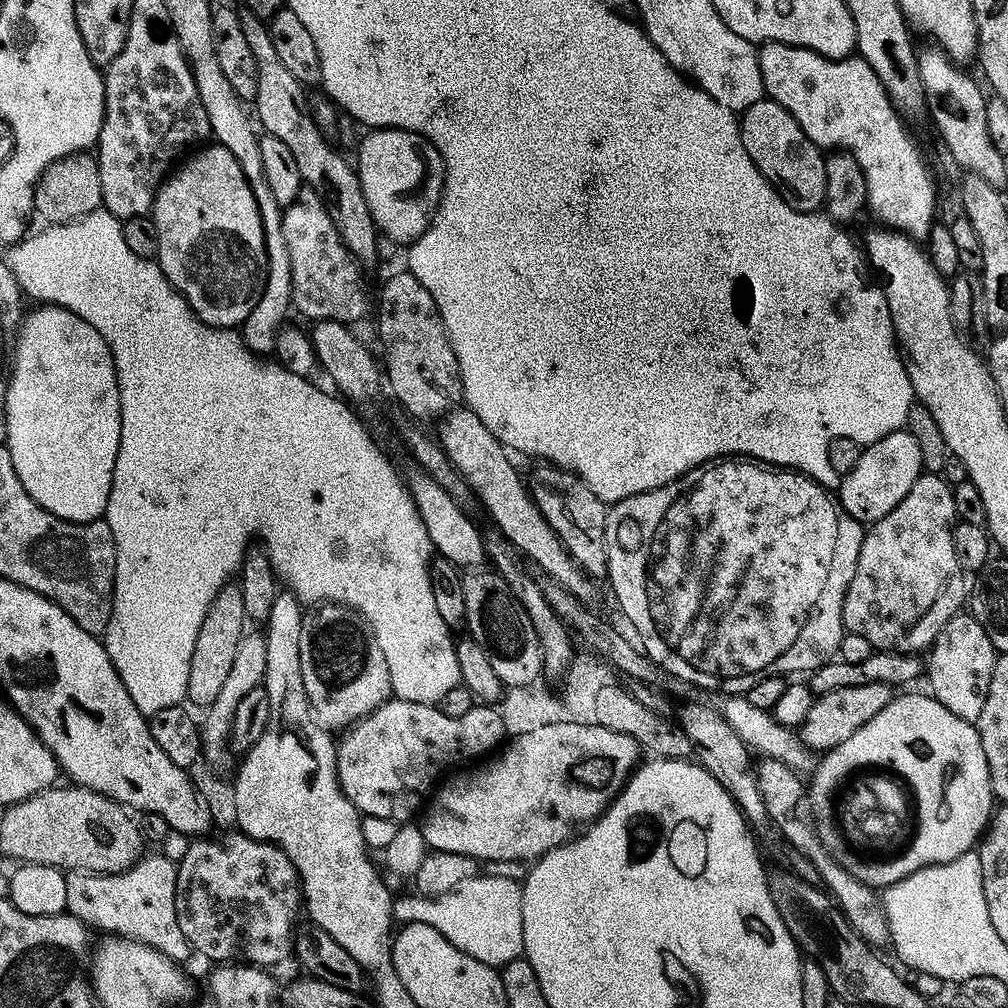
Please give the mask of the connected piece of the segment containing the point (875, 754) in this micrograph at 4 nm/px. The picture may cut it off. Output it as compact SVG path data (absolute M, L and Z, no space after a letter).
M924 694L924 696L893 695L892 701L886 706L882 706L882 710L878 710L878 714L874 714L874 718L870 718L870 722L866 722L866 726L862 726L862 730L854 730L854 734L850 734L850 738L846 738L846 742L842 742L842 746L823 753L819 757L818 764L824 768L818 769L819 767L817 767L811 773L811 775L813 774L812 781L809 779L806 784L806 808L816 826L816 832L820 836L820 841L824 843L824 849L854 878L868 884L873 890L883 890L926 866L954 862L954 858L973 851L974 845L981 839L982 833L988 827L989 820L992 819L994 797L990 782L990 770L986 766L986 750L982 750L980 741L980 731L976 729L973 721L958 718L958 714L950 714L950 710L946 710L946 706L939 704L930 694Z

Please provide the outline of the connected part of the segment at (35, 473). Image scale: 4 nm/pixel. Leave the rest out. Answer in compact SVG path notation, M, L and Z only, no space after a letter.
M44 304L36 306L36 309L29 311L25 315L18 333L16 347L14 349L14 359L10 364L10 375L8 377L8 393L6 402L2 405L2 415L6 418L6 430L2 434L6 441L6 447L10 454L10 462L18 474L18 482L50 514L54 514L63 520L69 520L75 524L86 524L89 520L101 519L108 511L108 499L110 498L110 486L112 485L112 475L114 474L114 462L118 458L120 449L120 383L116 377L116 367L110 346L78 314L70 310L61 308L55 304Z

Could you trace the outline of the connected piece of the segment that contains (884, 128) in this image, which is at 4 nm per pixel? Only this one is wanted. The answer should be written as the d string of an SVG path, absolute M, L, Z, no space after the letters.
M765 44L759 49L760 69L762 70L762 82L764 83L765 93L773 100L783 106L790 114L794 114L794 118L798 122L798 126L802 126L802 130L806 130L806 134L812 141L820 147L821 150L843 150L849 152L856 159L858 166L862 166L862 174L866 178L866 190L868 191L868 208L878 219L881 225L887 226L889 229L903 232L906 236L911 236L917 242L927 241L933 224L937 223L936 216L936 184L932 181L932 176L928 173L928 164L924 161L924 156L920 153L920 148L916 145L914 137L908 133L908 128L904 125L905 117L897 112L893 106L892 100L886 94L886 90L882 86L882 82L878 82L878 74L874 74L874 70L870 70L868 63L864 61L858 54L845 56L842 60L829 60L827 56L823 56L820 52L811 52L808 48L799 48L793 44Z

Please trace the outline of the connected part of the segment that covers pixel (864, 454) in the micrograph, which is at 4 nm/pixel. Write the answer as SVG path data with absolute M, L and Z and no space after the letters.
M906 430L891 432L861 451L858 462L854 462L854 470L839 481L838 499L850 518L857 520L861 526L867 526L890 514L890 510L894 510L894 506L898 506L898 502L910 494L910 486L914 486L923 472L918 442L914 442Z

